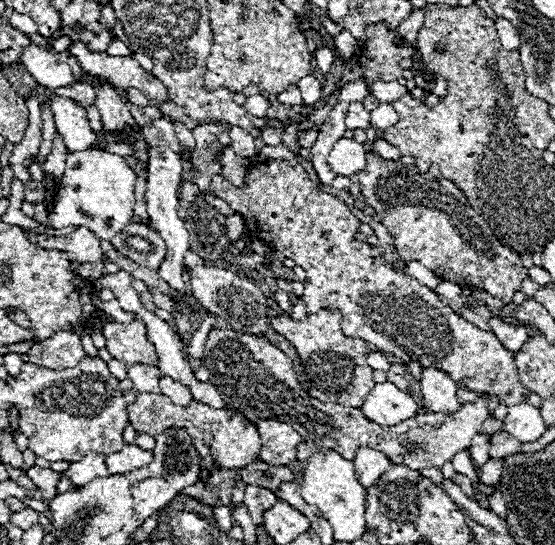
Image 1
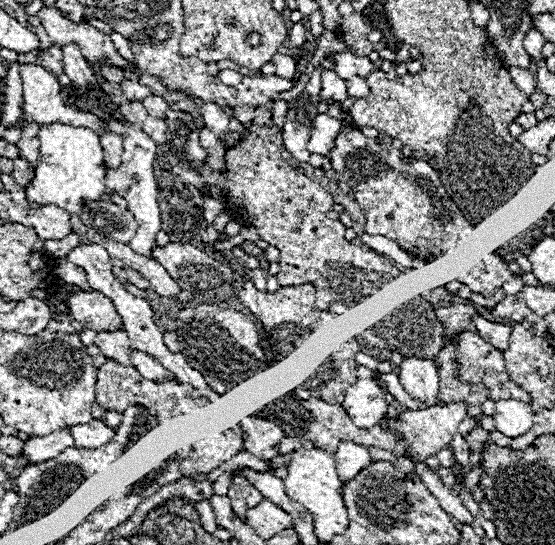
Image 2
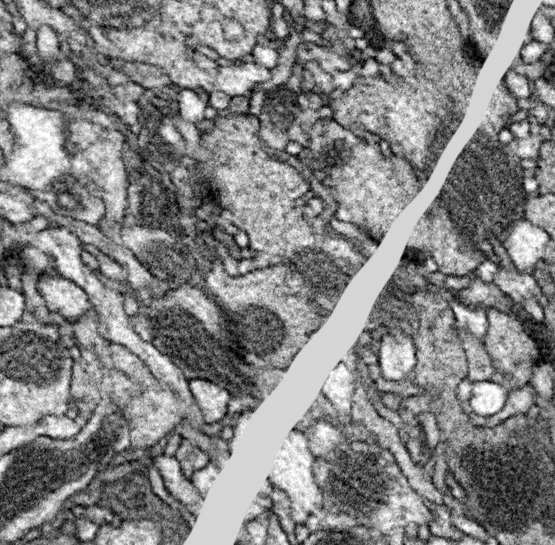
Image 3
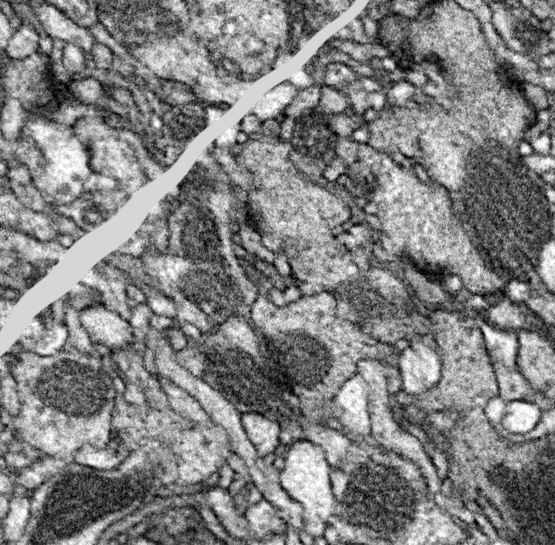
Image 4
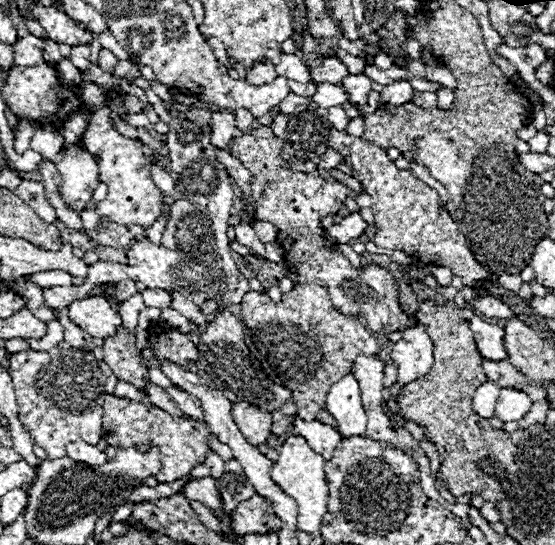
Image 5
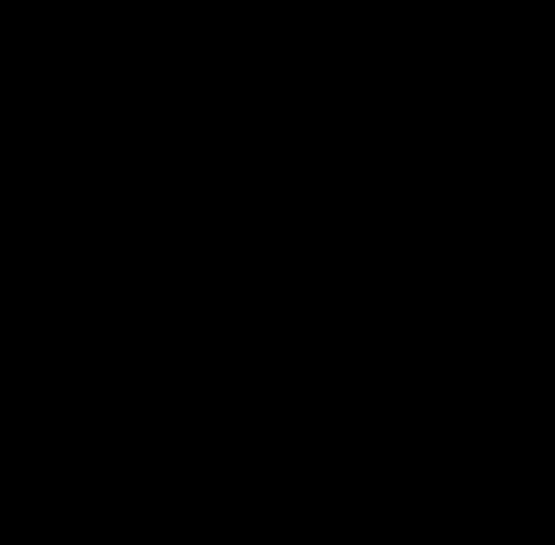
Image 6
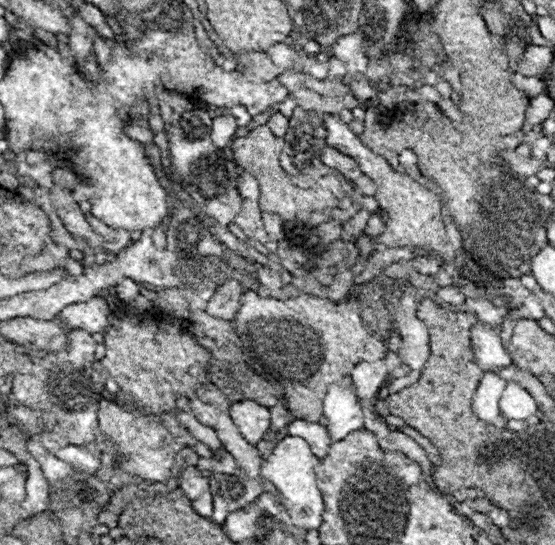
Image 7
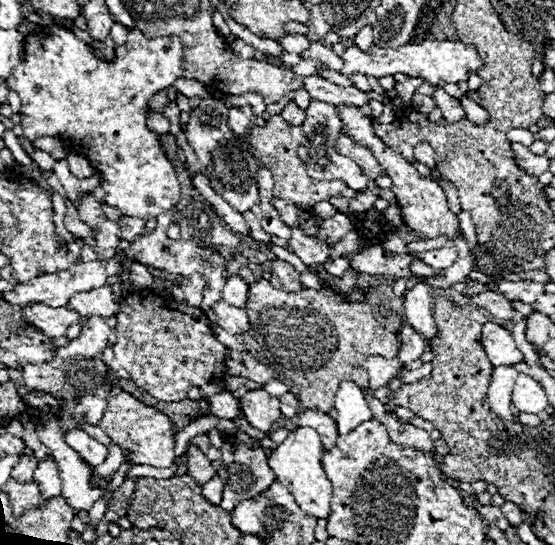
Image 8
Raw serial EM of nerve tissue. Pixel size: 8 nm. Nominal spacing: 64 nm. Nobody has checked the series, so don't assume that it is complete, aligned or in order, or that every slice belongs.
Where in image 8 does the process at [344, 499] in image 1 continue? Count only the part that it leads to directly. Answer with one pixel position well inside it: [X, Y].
[297, 462]

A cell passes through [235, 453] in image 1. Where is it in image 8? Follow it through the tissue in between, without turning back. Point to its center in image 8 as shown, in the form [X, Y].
[147, 437]

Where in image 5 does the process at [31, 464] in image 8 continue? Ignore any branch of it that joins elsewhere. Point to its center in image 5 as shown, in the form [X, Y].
[14, 503]

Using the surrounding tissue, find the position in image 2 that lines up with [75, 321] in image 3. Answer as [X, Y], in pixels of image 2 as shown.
[101, 330]

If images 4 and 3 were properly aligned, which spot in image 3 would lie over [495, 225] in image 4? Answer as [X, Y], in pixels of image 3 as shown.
[470, 210]

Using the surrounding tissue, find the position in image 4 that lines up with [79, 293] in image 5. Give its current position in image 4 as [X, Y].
[87, 301]

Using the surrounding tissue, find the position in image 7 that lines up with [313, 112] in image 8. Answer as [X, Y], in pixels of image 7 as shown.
[297, 122]

